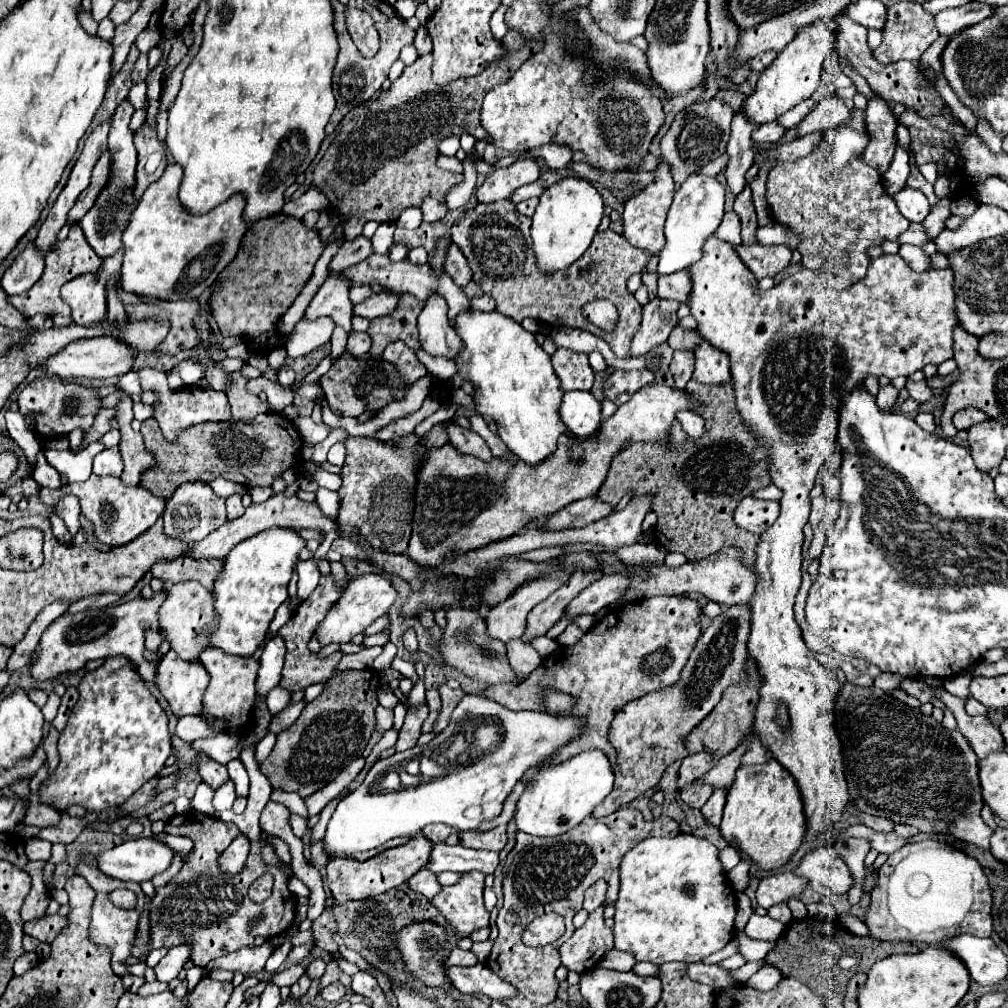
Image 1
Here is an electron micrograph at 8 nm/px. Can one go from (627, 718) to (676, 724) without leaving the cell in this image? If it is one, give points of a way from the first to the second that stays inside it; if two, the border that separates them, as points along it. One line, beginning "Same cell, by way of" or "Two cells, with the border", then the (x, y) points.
Same cell, by way of (672, 717)

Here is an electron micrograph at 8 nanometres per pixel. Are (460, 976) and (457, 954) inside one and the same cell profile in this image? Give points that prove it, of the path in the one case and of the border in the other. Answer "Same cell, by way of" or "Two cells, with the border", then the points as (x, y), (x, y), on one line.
Two cells, with the border (447, 966), (473, 967), (474, 965), (477, 965), (479, 962)

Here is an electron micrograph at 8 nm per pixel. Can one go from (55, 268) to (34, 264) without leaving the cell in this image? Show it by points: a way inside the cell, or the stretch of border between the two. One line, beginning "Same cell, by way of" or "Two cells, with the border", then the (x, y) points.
Two cells, with the border (10, 297), (26, 293), (26, 291), (29, 291), (36, 285), (45, 269), (45, 254)

